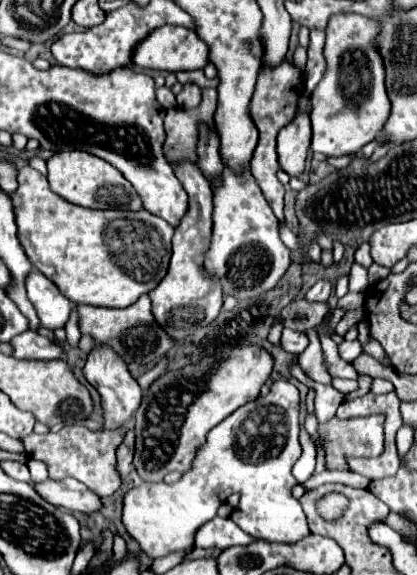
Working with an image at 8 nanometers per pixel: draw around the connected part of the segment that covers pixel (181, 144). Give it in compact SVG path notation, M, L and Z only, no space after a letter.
M204 88L202 90L202 102L198 108L170 108L164 120L166 126L166 158L172 162L182 156L182 160L192 160L196 162L196 124L200 120L210 122L216 106L216 90L214 88Z

